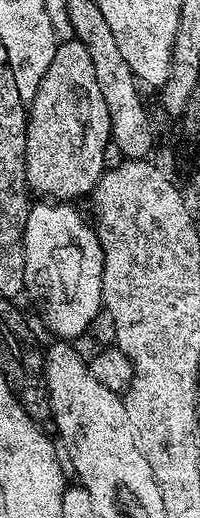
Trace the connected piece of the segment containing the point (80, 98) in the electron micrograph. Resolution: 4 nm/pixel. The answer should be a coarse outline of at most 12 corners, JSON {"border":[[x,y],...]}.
{"border":[[63,41],[26,118],[38,199],[93,194],[108,103],[88,47]]}

